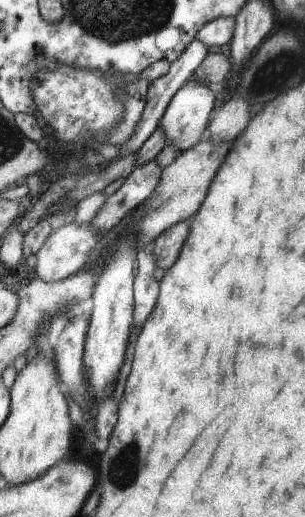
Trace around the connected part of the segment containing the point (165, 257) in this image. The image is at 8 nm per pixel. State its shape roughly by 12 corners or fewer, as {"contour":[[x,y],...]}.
{"contour":[[193,216],[167,229],[153,243],[157,268],[178,260]]}

